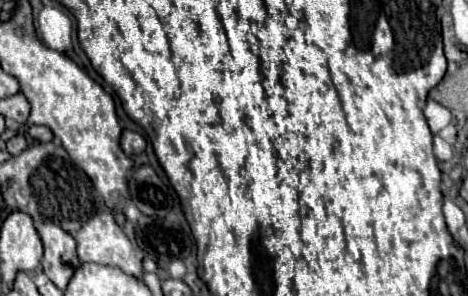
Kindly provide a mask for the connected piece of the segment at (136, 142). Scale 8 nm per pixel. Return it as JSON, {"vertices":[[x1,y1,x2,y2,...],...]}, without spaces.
{"vertices":[[124,130,120,144,122,144,122,150,124,150,128,156,140,154,140,152,146,148,144,136,140,136,138,132,132,132,132,130]]}

